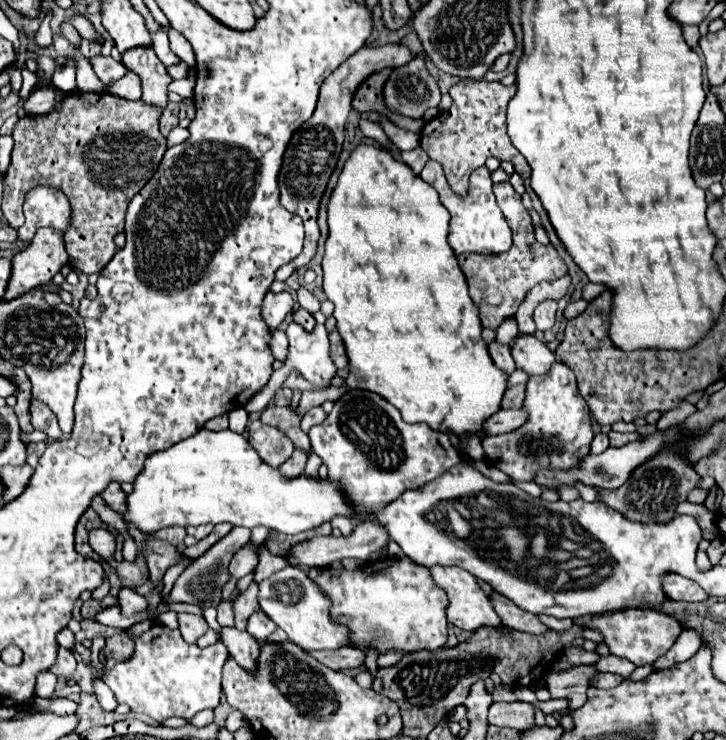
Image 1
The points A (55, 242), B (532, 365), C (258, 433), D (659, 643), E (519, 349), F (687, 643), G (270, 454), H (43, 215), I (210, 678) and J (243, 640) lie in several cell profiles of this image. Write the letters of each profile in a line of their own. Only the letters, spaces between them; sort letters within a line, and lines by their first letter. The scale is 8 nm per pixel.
A
B E
C G
D
F
H
I
J

